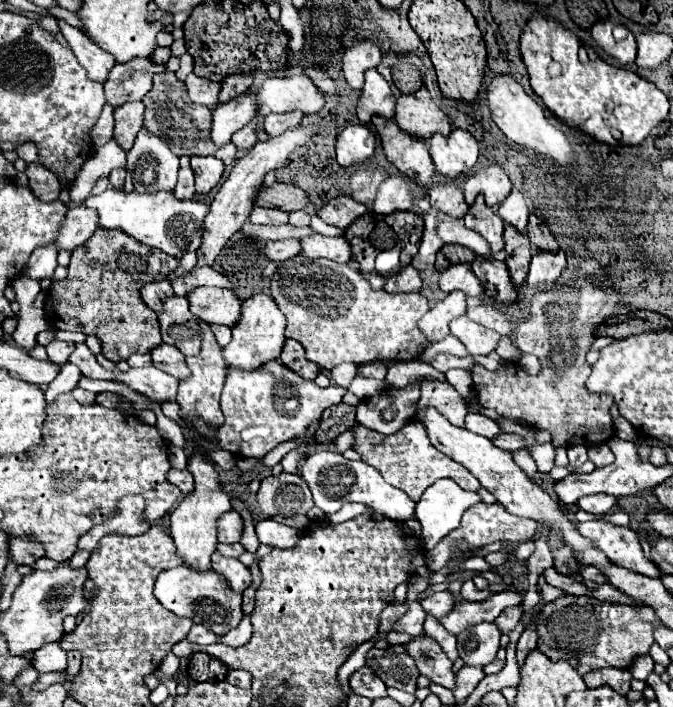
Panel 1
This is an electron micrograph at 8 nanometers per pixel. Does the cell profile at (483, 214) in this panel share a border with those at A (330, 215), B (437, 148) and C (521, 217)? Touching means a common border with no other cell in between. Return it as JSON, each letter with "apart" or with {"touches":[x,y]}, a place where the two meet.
{"A":"apart","B":"apart","C":{"touches":[500,216]}}

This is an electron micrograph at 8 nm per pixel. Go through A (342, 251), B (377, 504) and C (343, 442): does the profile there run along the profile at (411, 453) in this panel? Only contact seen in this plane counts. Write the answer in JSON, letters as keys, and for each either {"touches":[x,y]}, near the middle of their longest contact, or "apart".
{"A":"apart","B":{"touches":[387,481]},"C":{"touches":[354,436]}}

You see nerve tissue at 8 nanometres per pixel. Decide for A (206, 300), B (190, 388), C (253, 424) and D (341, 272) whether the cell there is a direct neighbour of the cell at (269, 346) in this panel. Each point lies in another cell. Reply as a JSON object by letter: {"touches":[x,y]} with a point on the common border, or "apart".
{"A":{"touches":[239,315]},"B":{"touches":[223,357]},"C":{"touches":[255,368]},"D":{"touches":[283,314]}}

